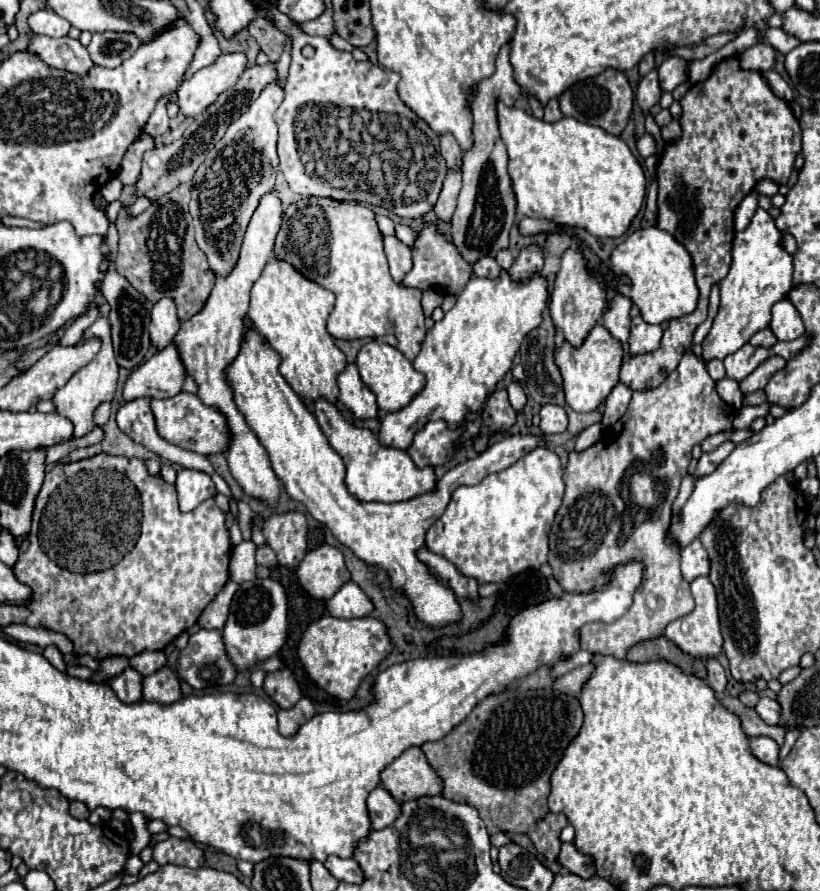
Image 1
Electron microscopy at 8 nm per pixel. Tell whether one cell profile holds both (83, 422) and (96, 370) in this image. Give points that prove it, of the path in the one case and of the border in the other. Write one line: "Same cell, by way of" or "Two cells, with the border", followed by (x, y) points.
Same cell, by way of (79, 405)

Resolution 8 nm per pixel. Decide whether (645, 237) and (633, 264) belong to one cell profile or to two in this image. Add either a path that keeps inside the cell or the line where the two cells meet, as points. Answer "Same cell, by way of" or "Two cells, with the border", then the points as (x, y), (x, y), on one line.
Same cell, by way of (639, 263)

